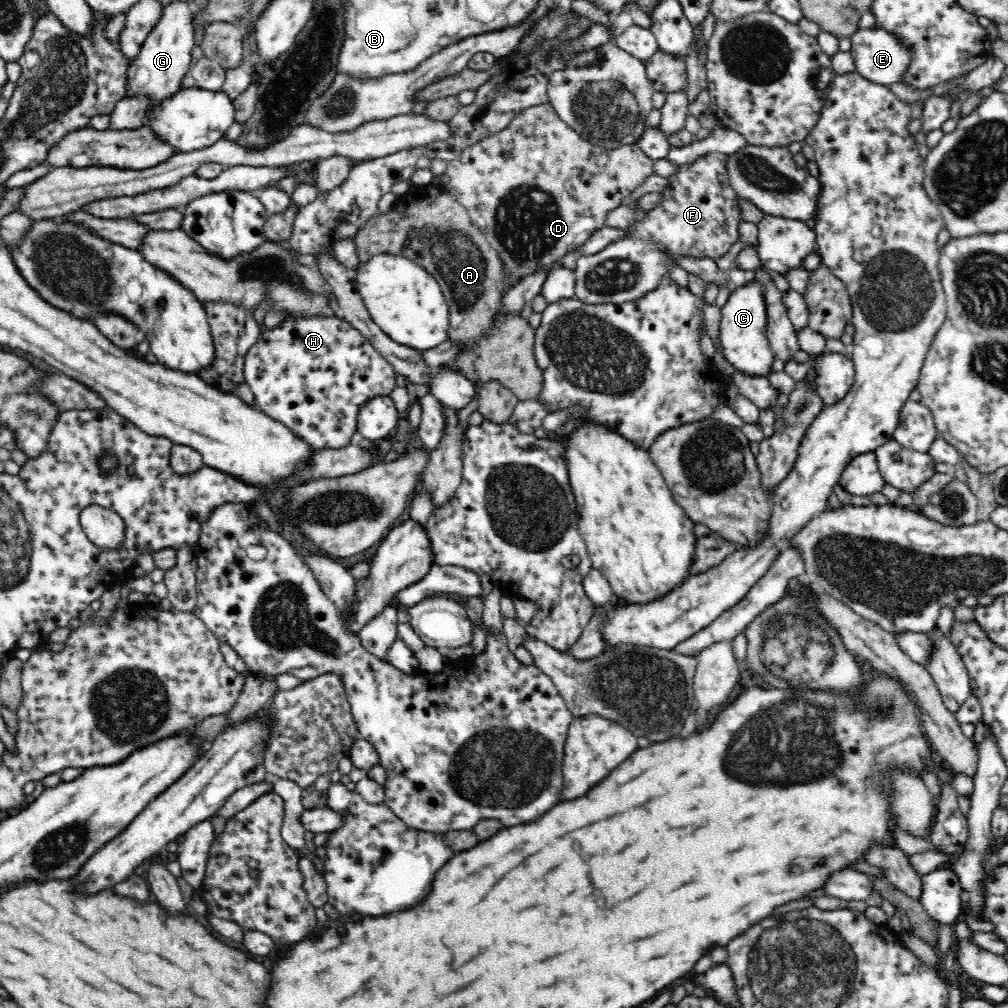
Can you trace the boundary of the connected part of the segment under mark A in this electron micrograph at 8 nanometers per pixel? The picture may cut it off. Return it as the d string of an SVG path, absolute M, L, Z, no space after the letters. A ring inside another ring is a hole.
M441 184L412 185L401 196L397 196L392 208L386 214L371 216L364 228L361 228L353 238L358 249L361 264L377 254L393 254L403 256L426 268L441 286L442 294L449 306L450 328L448 339L468 343L462 356L450 360L446 365L456 367L480 387L490 379L496 379L507 387L519 401L536 400L540 396L542 373L533 355L534 328L530 328L527 319L518 316L508 316L506 320L497 322L493 316L499 309L501 298L508 288L503 283L504 271L499 254L488 243L486 234L482 232L470 218L464 205L460 204Z

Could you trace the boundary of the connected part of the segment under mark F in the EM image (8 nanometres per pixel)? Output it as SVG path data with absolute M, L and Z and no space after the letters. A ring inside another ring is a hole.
M708 153L704 156L700 156L696 158L694 162L690 164L682 164L678 167L678 170L675 174L668 177L669 187L666 190L662 191L662 197L660 203L654 207L652 210L648 212L648 216L646 216L646 220L644 222L640 222L640 224L636 224L636 226L632 226L632 228L624 228L630 233L632 236L630 238L624 238L624 240L620 240L620 242L612 242L610 246L606 246L606 250L602 250L597 253L592 253L589 255L580 255L577 257L577 264L575 269L573 269L573 273L575 276L575 297L577 299L582 300L582 302L588 304L596 304L596 303L625 303L626 301L631 301L632 299L640 298L644 296L648 291L654 290L656 288L657 283L660 282L660 279L664 275L668 275L668 264L675 264L673 262L673 258L676 255L688 255L693 257L708 257L714 260L718 260L718 258L722 258L734 242L738 240L738 225L741 223L739 212L735 207L737 201L737 195L735 190L732 189L732 186L729 182L729 176L727 175L727 169L722 160L720 160L720 156L717 154Z

